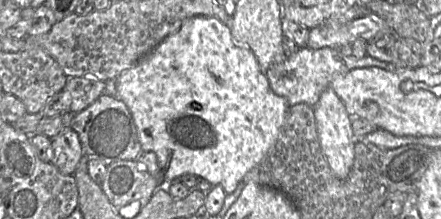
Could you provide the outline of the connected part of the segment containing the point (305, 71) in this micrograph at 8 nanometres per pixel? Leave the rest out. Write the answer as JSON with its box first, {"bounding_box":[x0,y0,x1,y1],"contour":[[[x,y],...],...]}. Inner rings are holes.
{"bounding_box":[265,47,396,107],"contour":[[[303,47],[291,57],[270,66],[265,74],[273,92],[284,97],[290,107],[299,103],[315,106],[321,93],[333,80],[353,69],[366,67],[378,67],[387,71],[396,70],[393,63],[384,62],[369,55],[355,58],[353,56],[345,56],[337,48],[324,47],[315,50]]]}

